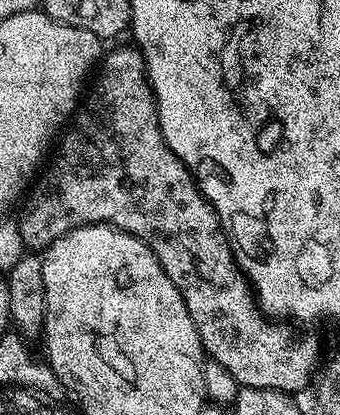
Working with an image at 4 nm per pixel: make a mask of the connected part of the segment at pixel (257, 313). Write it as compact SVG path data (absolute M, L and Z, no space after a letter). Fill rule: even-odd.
M129 47L114 48L111 52L109 49L103 55L93 77L94 85L93 80L89 85L84 106L77 109L72 123L57 141L58 157L51 162L46 176L39 178L34 193L33 188L29 193L30 201L29 196L25 201L26 213L17 217L22 243L30 250L45 250L64 233L85 224L109 224L111 228L132 234L149 244L164 274L168 274L180 290L184 306L188 306L188 314L200 334L202 351L209 359L220 362L241 387L271 388L298 394L318 364L318 340L314 336L297 336L290 329L293 327L285 323L271 322L258 307L254 289L238 269L230 241L218 222L214 207L202 195L201 187L181 158L164 142L154 92L146 76L146 61L137 47Z

